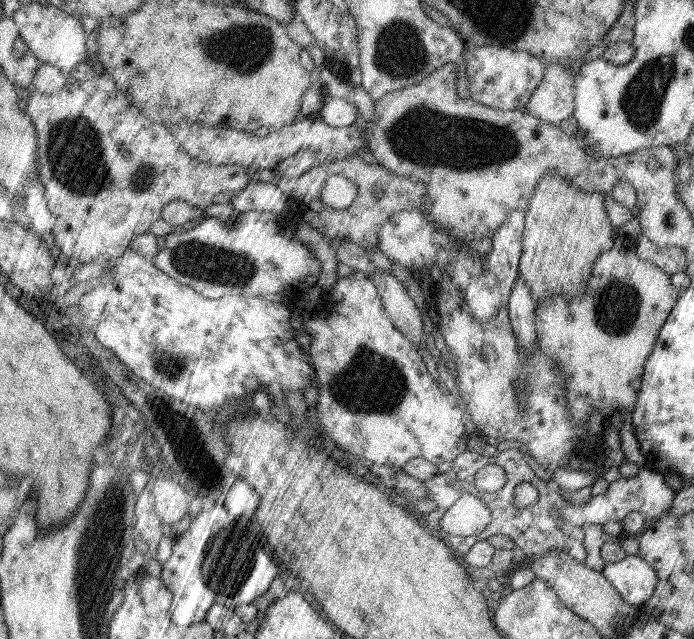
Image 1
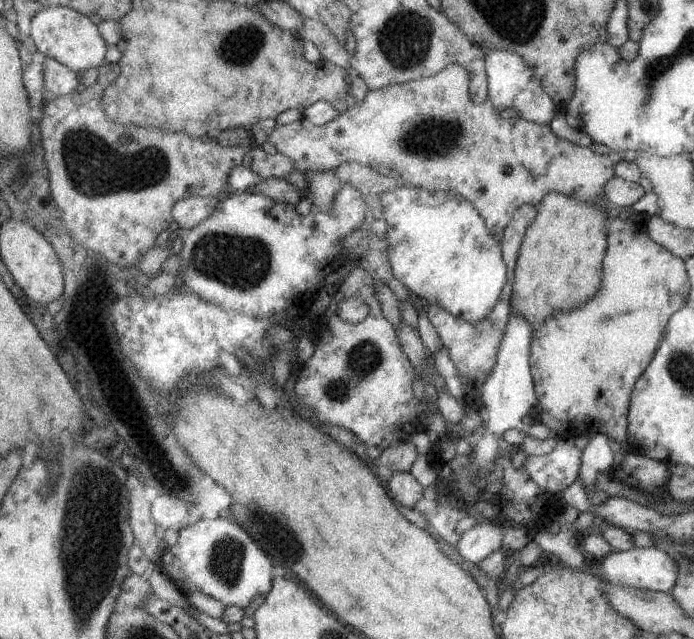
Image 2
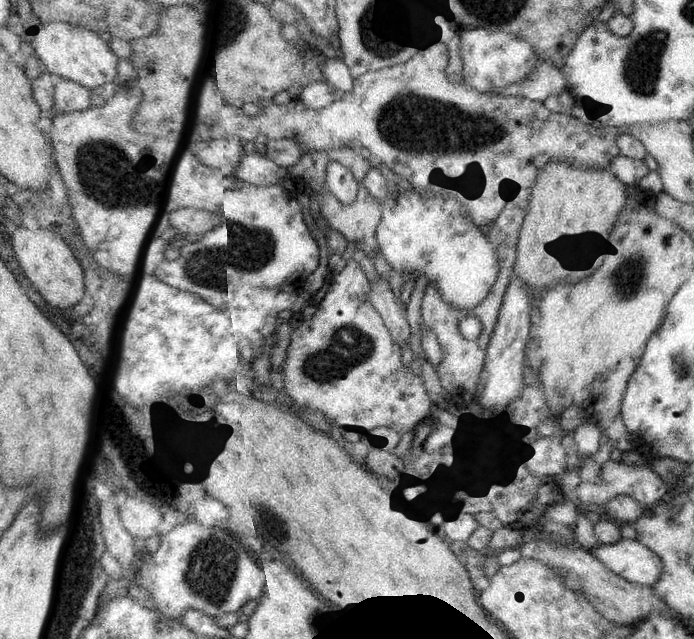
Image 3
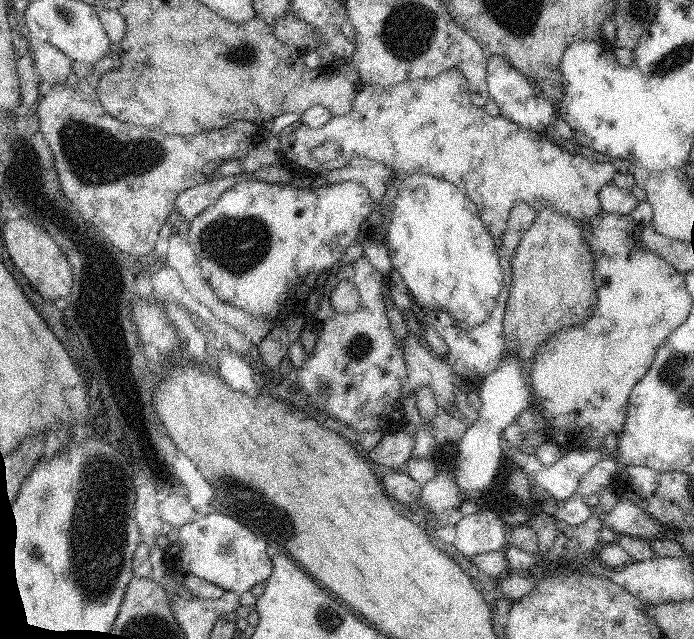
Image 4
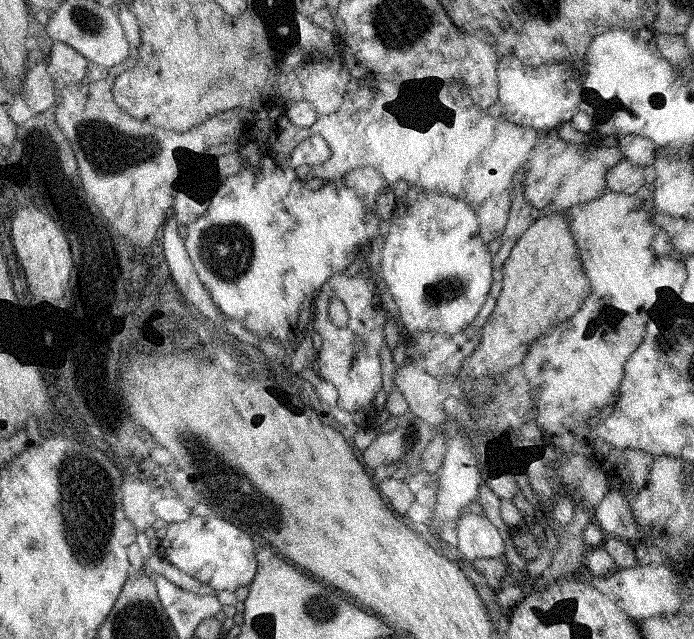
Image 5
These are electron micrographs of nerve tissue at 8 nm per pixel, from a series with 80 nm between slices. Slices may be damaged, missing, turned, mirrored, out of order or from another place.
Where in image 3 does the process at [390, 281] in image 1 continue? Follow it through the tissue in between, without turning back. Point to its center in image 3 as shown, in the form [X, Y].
[381, 297]

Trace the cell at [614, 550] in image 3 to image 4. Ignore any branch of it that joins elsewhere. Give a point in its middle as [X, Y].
[660, 580]

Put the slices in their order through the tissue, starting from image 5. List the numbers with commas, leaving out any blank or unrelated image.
5, 4, 2, 3, 1

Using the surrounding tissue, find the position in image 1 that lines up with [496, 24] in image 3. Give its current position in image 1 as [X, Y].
[506, 44]

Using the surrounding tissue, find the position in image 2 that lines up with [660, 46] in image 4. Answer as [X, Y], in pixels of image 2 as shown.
[670, 39]

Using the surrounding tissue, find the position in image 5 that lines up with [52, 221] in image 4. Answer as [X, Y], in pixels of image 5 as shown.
[62, 209]

